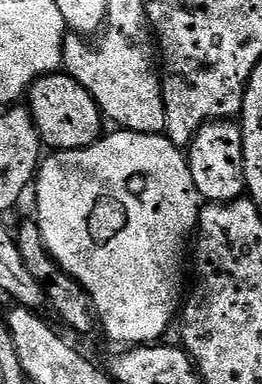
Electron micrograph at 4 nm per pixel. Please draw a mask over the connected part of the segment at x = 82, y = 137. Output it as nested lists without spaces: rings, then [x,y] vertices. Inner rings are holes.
[[[64,75],[42,76],[32,83],[30,89],[32,116],[36,119],[36,127],[39,128],[41,137],[46,138],[47,143],[49,140],[54,146],[53,149],[89,148],[102,136],[100,107],[75,75]]]

